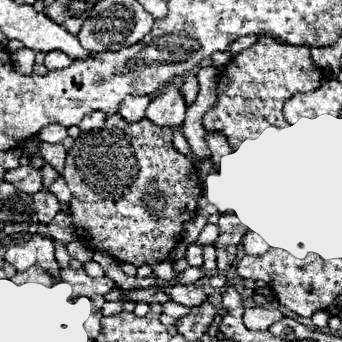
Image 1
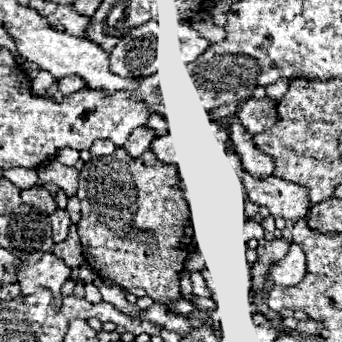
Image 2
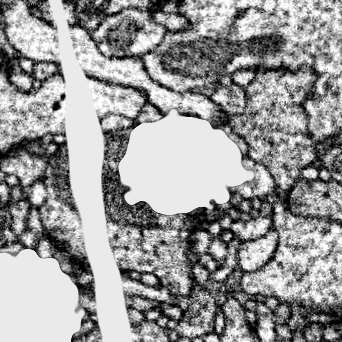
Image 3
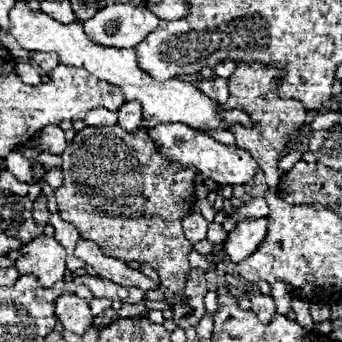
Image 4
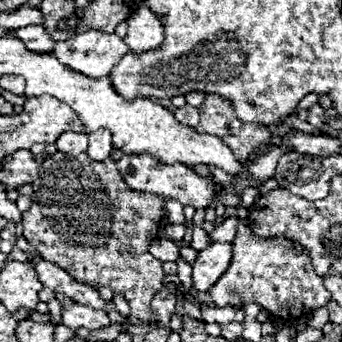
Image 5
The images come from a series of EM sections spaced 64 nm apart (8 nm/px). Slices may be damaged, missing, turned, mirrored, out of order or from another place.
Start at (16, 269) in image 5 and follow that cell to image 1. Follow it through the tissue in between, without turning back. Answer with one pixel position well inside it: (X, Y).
(40, 250)

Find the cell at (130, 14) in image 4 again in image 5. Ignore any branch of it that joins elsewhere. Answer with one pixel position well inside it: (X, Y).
(94, 53)

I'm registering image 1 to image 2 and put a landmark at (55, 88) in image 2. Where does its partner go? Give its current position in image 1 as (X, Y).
(39, 65)

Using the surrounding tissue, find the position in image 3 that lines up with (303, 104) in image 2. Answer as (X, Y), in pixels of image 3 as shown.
(265, 89)

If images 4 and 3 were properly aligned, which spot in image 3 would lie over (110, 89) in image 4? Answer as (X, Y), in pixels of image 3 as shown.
(127, 94)

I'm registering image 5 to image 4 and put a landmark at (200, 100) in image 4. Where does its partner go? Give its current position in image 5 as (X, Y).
(169, 127)

